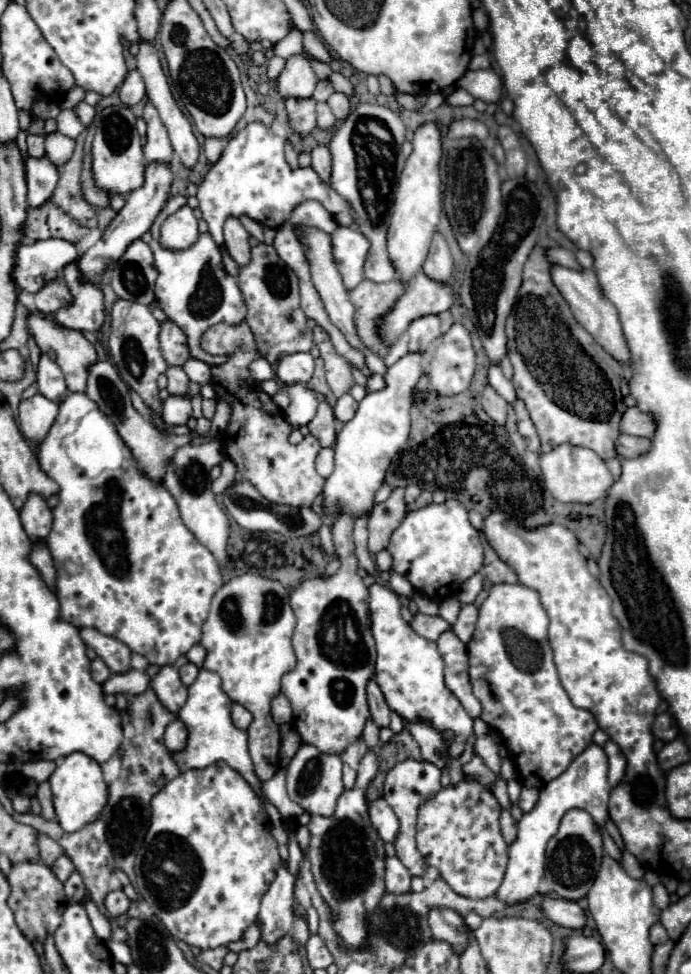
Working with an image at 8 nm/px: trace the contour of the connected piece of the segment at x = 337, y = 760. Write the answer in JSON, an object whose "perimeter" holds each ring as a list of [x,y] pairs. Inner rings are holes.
{"perimeter":[[[301,744],[295,756],[287,766],[287,792],[293,802],[297,802],[303,810],[311,816],[331,816],[337,806],[337,798],[343,794],[343,780],[341,780],[343,760],[339,754],[319,752],[311,744]]]}

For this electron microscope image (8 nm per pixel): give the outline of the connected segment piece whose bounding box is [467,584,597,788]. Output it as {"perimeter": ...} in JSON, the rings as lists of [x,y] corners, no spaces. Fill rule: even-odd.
{"perimeter":[[[495,584],[479,608],[475,634],[467,644],[473,694],[483,706],[481,718],[503,738],[503,744],[509,748],[509,754],[515,760],[519,776],[523,776],[519,778],[521,784],[537,788],[561,776],[573,758],[591,744],[591,736],[597,730],[593,714],[573,706],[559,682],[557,668],[553,664],[553,652],[547,640],[547,626],[549,618],[535,590],[529,590],[521,584]]]}

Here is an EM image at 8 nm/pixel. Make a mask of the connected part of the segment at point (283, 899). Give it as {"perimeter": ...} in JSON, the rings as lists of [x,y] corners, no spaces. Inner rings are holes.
{"perimeter":[[[281,860],[275,880],[271,882],[271,888],[263,896],[261,910],[259,910],[259,926],[261,926],[261,940],[267,944],[277,944],[281,936],[285,936],[295,920],[293,914],[293,884],[295,876],[289,870],[287,862]]]}

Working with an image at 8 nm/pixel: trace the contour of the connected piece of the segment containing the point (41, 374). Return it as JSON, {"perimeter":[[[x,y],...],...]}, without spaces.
{"perimeter":[[[41,352],[41,358],[39,358],[37,384],[39,384],[39,392],[49,400],[59,402],[67,394],[63,372],[47,352]]]}

